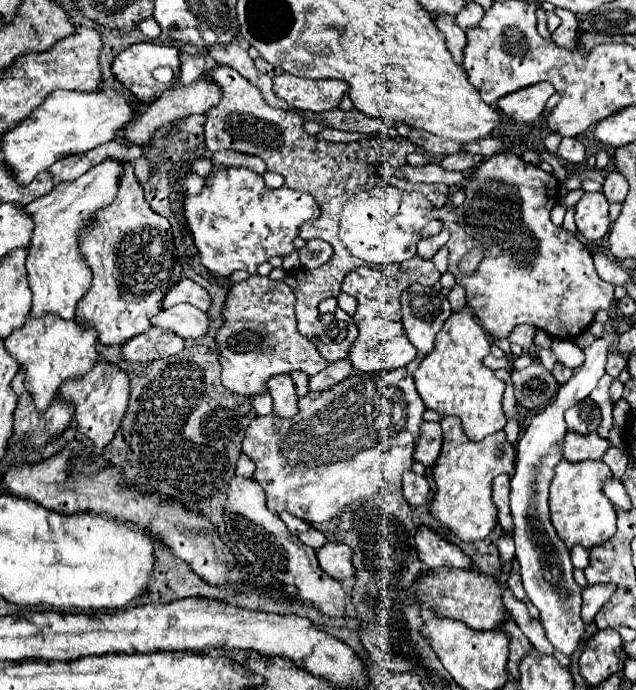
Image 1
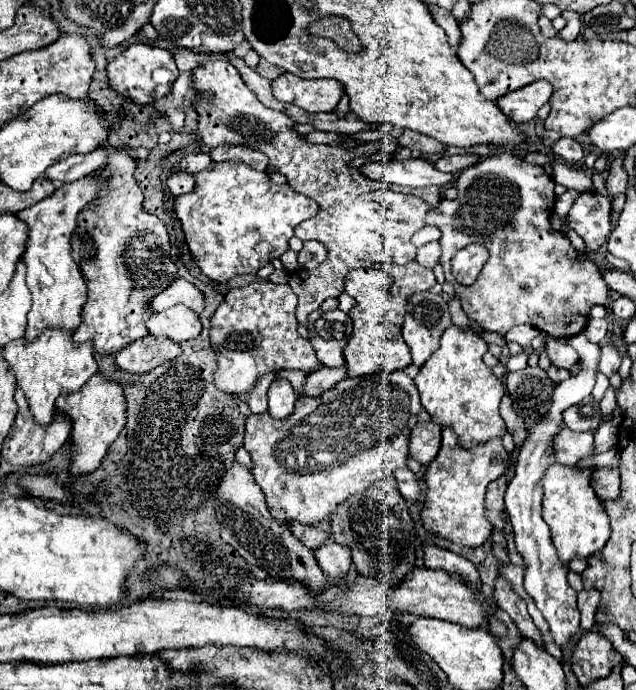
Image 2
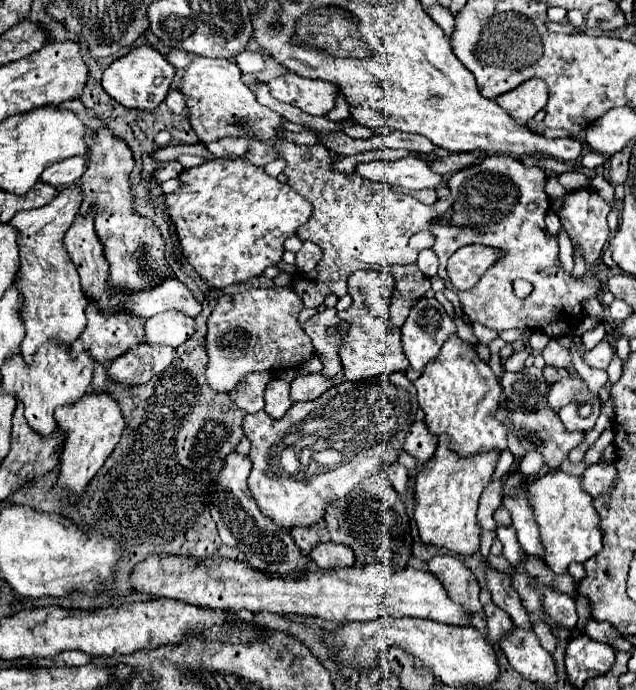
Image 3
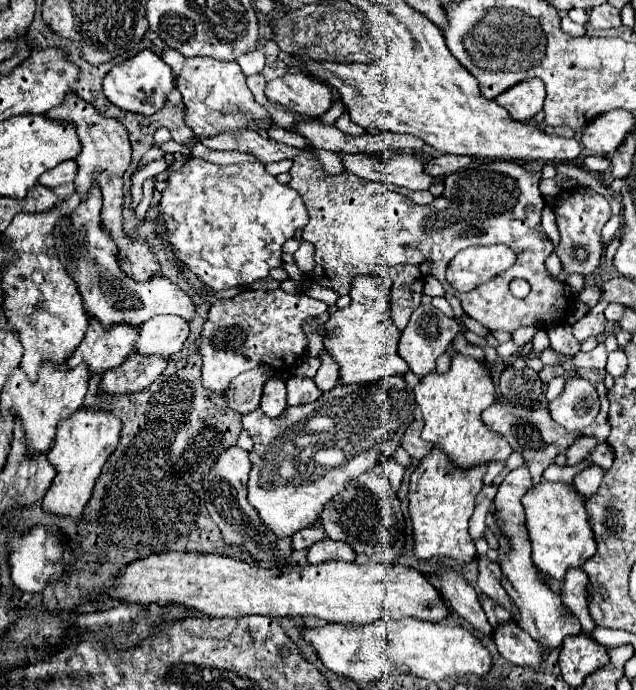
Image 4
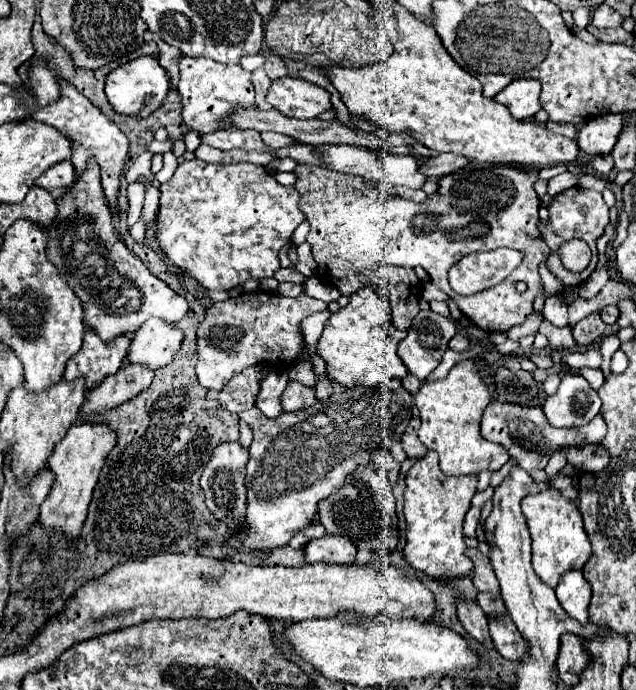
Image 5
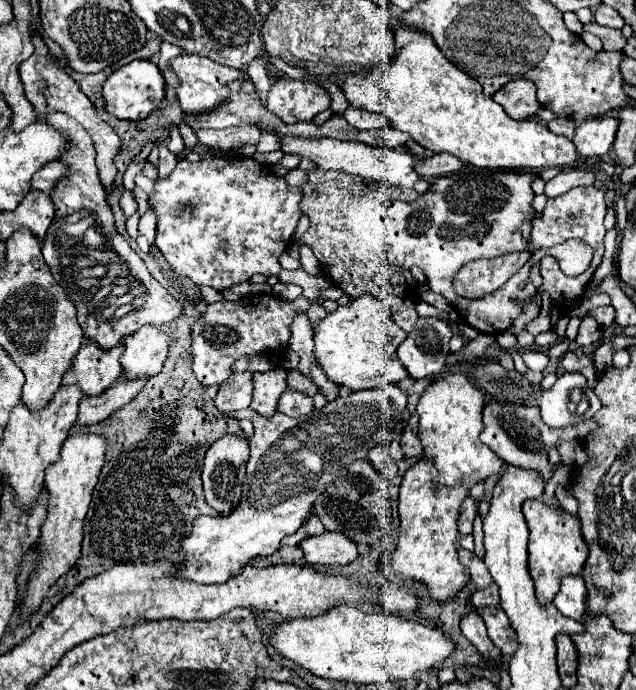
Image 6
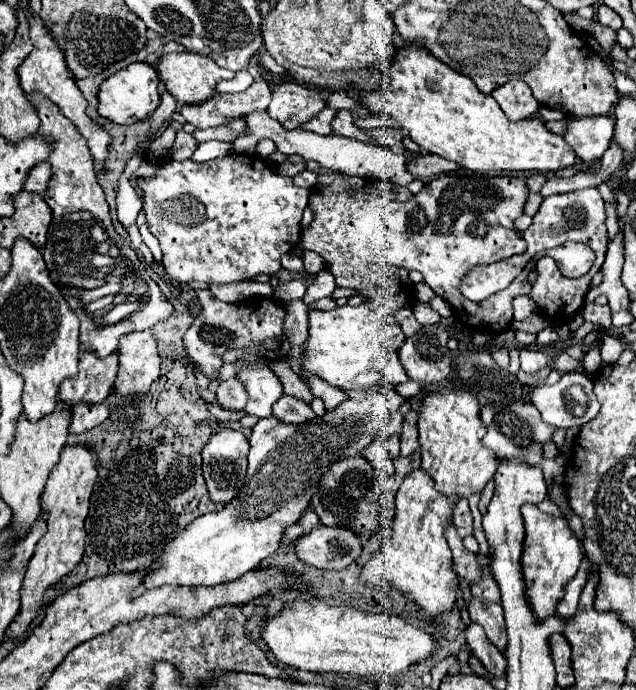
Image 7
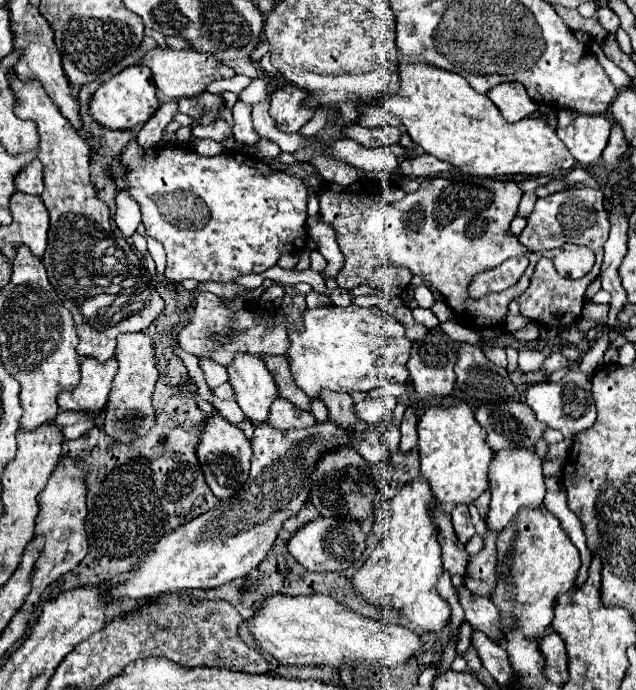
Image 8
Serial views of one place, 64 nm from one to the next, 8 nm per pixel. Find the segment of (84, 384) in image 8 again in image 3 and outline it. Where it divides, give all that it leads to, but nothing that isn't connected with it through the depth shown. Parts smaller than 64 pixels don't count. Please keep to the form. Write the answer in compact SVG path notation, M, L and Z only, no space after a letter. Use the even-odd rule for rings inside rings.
M90 302L86 308L86 318L88 326L84 334L70 348L72 358L80 352L88 352L96 362L112 362L144 338L142 328L146 320L136 320L136 316L104 316L98 312L96 304Z

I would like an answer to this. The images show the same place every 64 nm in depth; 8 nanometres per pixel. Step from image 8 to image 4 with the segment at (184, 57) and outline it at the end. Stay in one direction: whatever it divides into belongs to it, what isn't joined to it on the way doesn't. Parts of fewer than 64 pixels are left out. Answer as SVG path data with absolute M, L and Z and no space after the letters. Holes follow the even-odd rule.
M186 58L182 72L178 76L176 88L184 98L184 122L192 128L198 138L216 136L230 128L250 128L250 118L270 116L262 108L250 88L246 86L246 76L236 62L220 62L212 58Z

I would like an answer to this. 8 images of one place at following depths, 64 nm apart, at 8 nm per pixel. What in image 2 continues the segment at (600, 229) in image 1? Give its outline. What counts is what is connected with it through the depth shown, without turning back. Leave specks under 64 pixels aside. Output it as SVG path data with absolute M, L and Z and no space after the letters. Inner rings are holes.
M582 192L566 214L568 226L584 240L588 252L596 252L606 244L612 222L610 222L610 202L598 192Z

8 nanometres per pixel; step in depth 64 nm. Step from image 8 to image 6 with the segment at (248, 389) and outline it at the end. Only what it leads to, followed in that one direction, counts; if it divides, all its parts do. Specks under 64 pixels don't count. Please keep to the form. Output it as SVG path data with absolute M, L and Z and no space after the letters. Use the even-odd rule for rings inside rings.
M284 368L268 370L268 372L254 372L252 374L252 404L250 408L260 416L274 416L276 404L280 394L286 390L284 384Z

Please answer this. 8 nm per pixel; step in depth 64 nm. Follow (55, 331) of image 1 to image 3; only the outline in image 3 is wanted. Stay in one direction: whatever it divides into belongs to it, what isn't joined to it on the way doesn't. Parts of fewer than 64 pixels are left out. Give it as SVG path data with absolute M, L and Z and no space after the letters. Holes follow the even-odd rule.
M48 344L48 348L40 348L32 364L24 364L22 356L14 356L12 360L8 360L8 364L4 364L2 372L4 394L10 394L24 404L26 422L40 436L54 434L56 430L54 410L58 406L72 406L74 402L78 402L88 392L94 370L94 362L88 360L86 352L80 354L76 360L72 360L70 352L60 352L60 348L50 346L52 344Z

